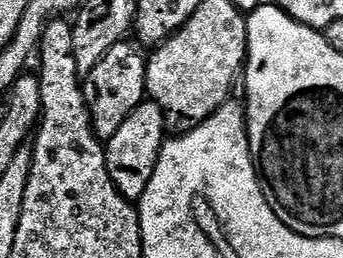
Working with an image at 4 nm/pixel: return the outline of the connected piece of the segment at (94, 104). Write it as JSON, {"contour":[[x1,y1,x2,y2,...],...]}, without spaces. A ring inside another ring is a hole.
{"contour":[[121,42,109,49,105,58,101,58,101,62,97,62,97,66,93,66,93,70,89,70,82,77,91,125,100,142,113,138,113,134,117,134,118,128,124,124,125,118,129,118,129,114,133,114,133,110,137,110,137,106,147,96,148,57,142,56,134,43,127,43]]}

